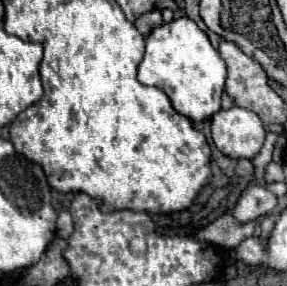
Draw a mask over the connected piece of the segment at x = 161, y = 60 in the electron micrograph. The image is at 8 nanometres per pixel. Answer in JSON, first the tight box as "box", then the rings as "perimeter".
{"box":[137,16,227,122],"perimeter":[[[181,16],[163,22],[145,36],[145,44],[145,58],[141,60],[137,74],[141,84],[161,88],[169,96],[173,108],[195,122],[211,118],[221,108],[221,94],[227,76],[225,62],[195,20]]]}

